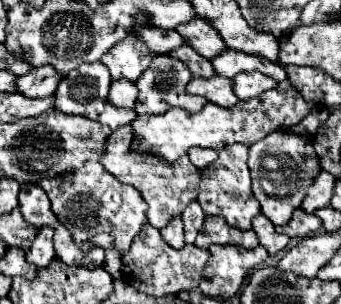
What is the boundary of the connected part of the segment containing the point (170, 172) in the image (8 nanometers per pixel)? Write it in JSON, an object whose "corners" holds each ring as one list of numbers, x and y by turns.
{"corners":[[122,126,116,132,110,134,108,142,106,142,106,154,102,156,102,166,116,176,120,182,134,186,144,202,148,204,148,220,154,228,162,228,170,222,170,218,176,218,184,212,184,208,196,200,198,196,198,182,200,182,200,174,182,174,178,172,172,164,166,166,166,162,160,162,158,158,120,158,120,154,130,154,130,142,132,142,132,128,130,126]]}

